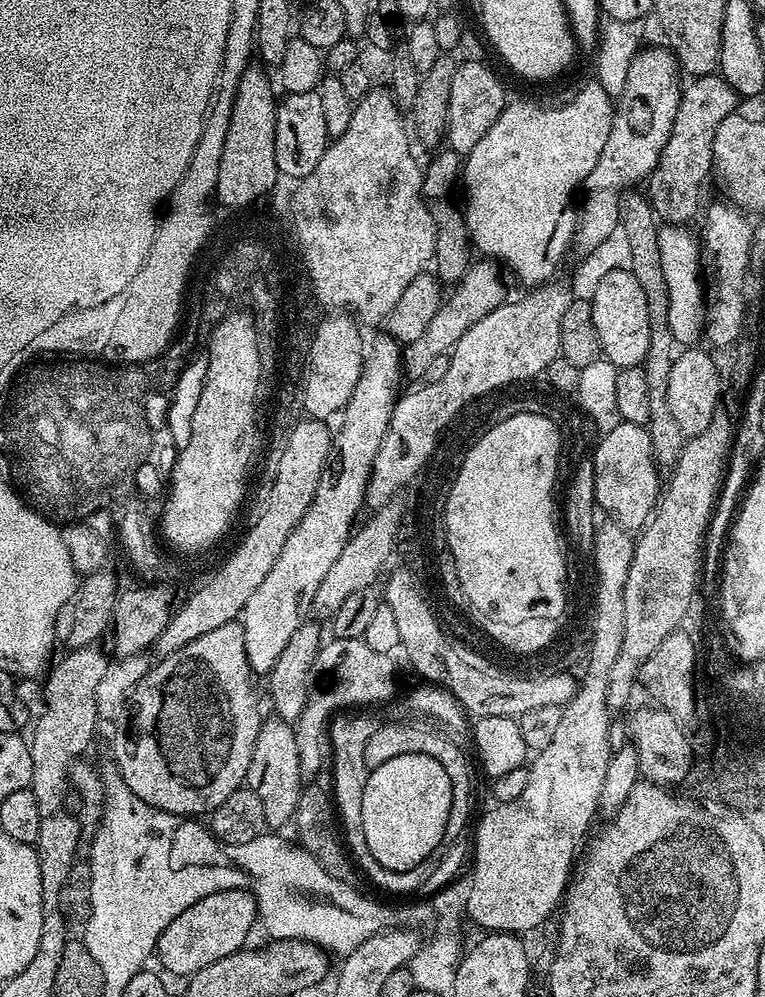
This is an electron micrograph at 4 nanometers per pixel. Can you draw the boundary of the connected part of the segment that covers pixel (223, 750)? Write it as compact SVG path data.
M233 622L226 626L218 626L218 630L210 630L210 634L202 634L202 638L194 638L182 650L174 650L174 654L160 656L157 664L153 663L147 674L138 682L138 686L130 697L130 715L127 717L128 725L120 728L112 736L112 756L114 767L120 771L120 777L138 799L146 802L157 812L169 812L175 816L186 816L189 818L200 818L200 815L211 814L234 790L238 790L248 779L248 767L250 766L250 754L254 748L254 738L258 736L258 730L262 723L262 715L256 709L256 692L252 689L254 673L248 666L246 658L246 642L244 641L243 623Z

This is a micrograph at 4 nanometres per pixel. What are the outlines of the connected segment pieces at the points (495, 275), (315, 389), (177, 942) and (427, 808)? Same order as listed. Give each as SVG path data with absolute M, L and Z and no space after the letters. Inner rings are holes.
M488 258L477 259L468 267L464 277L449 291L452 293L449 296L447 293L438 314L434 314L430 326L426 326L426 331L419 338L414 338L414 342L403 345L402 368L407 375L409 372L417 378L423 377L426 366L430 366L434 358L448 356L452 347L458 342L458 338L462 338L462 334L466 334L466 330L470 330L474 322L486 318L490 310L505 303L504 280L500 277L500 272L502 273L501 265Z
M329 320L320 328L320 335L316 337L311 357L311 372L308 374L308 387L306 395L305 413L311 419L331 421L331 416L339 417L344 407L350 402L354 394L354 386L358 386L358 378L364 369L364 358L366 355L366 342L358 341L355 328L347 320Z
M231 888L215 892L182 910L182 914L162 930L154 956L160 959L161 966L170 975L190 978L198 970L210 966L210 962L218 962L218 958L241 951L249 943L248 935L257 924L256 899L248 889Z
M398 754L390 762L375 765L369 771L366 790L362 790L362 834L371 854L388 870L408 871L418 866L443 841L451 800L452 787L446 770L426 754Z

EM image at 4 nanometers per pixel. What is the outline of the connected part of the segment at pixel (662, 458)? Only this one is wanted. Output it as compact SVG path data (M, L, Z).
M632 194L625 199L620 214L621 225L626 228L626 235L631 249L630 270L634 278L638 278L638 286L642 286L642 294L646 294L646 311L650 314L650 350L646 350L646 358L642 365L648 384L648 400L650 401L650 418L646 425L652 443L652 453L661 469L675 468L680 452L684 449L686 439L680 431L678 421L670 411L670 402L666 398L666 378L670 378L670 366L682 351L680 341L674 338L674 330L670 330L670 302L666 290L666 280L662 275L662 260L658 258L658 217L652 208L652 201L647 195Z

